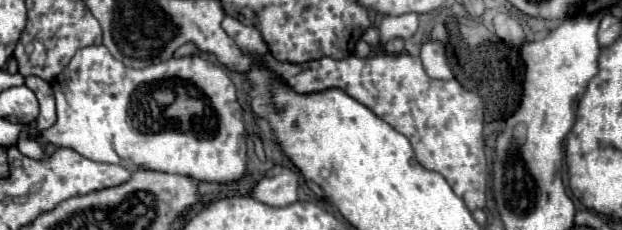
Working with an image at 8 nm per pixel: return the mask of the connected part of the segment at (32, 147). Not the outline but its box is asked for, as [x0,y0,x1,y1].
[17,133,45,159]

